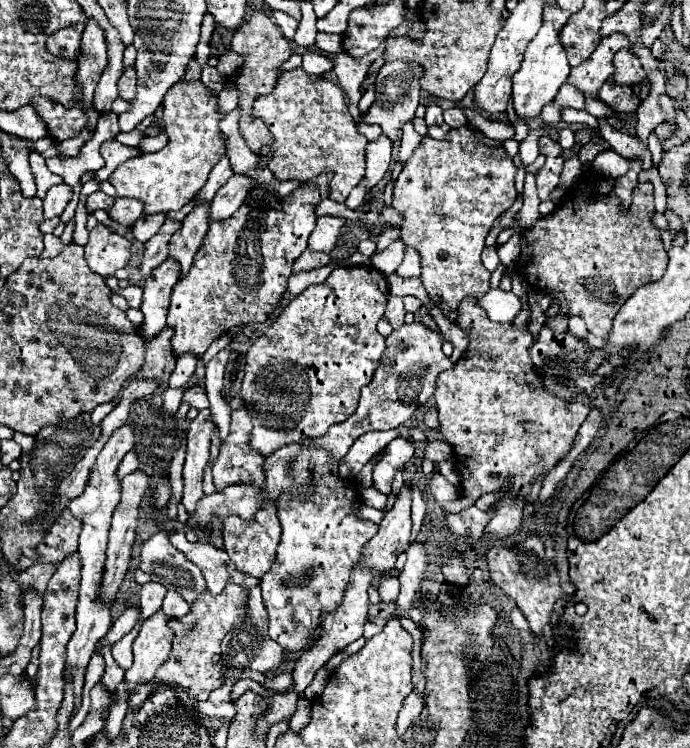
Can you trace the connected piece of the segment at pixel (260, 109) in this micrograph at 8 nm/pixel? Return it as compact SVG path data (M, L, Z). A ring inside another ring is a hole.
M303 69L285 71L281 75L275 91L259 97L255 101L253 115L263 119L265 125L269 127L269 131L275 135L275 141L259 153L259 155L265 155L267 151L275 153L271 163L269 163L269 169L271 169L275 179L279 179L279 181L289 181L289 179L309 181L309 179L317 177L323 169L333 169L335 177L331 179L329 199L333 199L335 203L345 203L349 191L355 185L359 185L359 181L365 175L365 145L367 145L367 139L357 133L355 121L353 121L349 107L347 107L347 101L345 101L345 93L335 83L331 83L323 77L307 75Z

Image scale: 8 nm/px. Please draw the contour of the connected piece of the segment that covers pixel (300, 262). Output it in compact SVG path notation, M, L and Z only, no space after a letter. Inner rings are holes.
M307 249L307 251L295 261L293 271L309 271L309 269L317 269L317 267L323 267L323 265L329 265L329 263L331 263L331 257L329 257L329 255Z

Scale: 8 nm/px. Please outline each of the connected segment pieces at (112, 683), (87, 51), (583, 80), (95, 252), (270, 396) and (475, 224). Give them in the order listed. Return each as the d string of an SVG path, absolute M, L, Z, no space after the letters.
M101 647L101 654L103 655L106 663L106 669L101 682L107 687L110 693L117 689L117 686L123 681L125 671L120 668L111 653L111 647Z
M91 19L83 31L79 55L79 81L85 87L85 101L93 101L93 89L107 65L107 45L101 27Z
M611 33L603 37L593 55L585 63L571 69L569 81L577 85L583 93L593 93L593 97L597 97L601 85L613 74L612 61L615 53L623 47L631 47L627 35Z
M97 225L89 233L89 243L85 245L85 257L89 269L101 277L111 277L117 269L125 267L131 257L131 243L107 227Z
M335 267L323 283L311 285L299 293L269 331L253 343L247 351L241 387L245 409L253 421L253 449L265 457L279 449L279 445L289 445L307 437L321 437L331 425L341 423L355 413L359 391L371 381L385 349L385 337L379 335L377 323L385 313L387 297L387 279L375 267Z
M472 125L451 129L444 139L425 135L415 153L403 165L397 177L393 207L405 215L401 225L401 239L421 255L421 281L435 305L445 301L457 309L465 297L483 297L489 291L491 273L481 263L485 237L493 221L515 203L515 165L503 145L489 139Z

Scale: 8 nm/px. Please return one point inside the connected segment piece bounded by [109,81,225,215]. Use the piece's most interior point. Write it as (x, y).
(166, 180)

